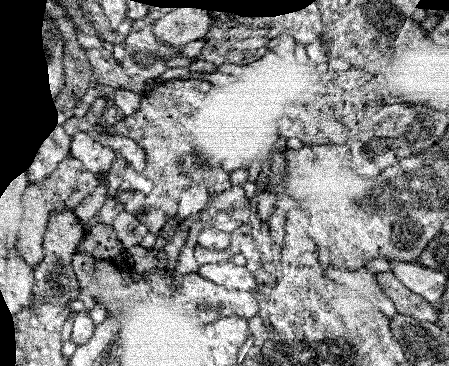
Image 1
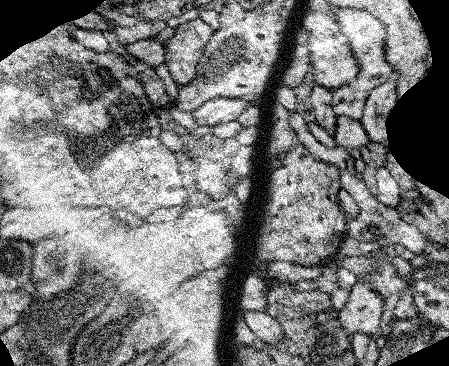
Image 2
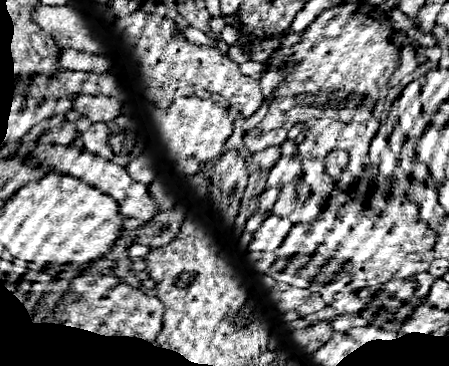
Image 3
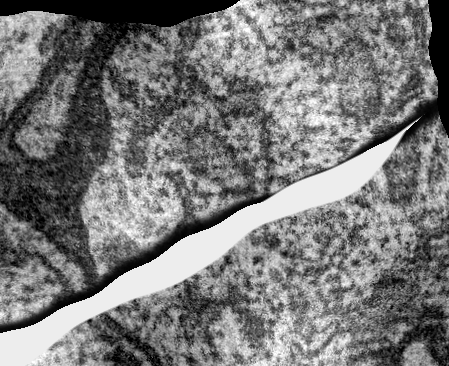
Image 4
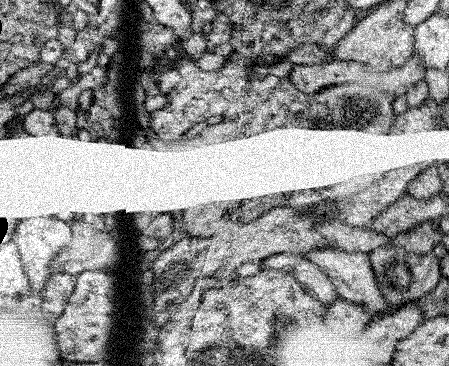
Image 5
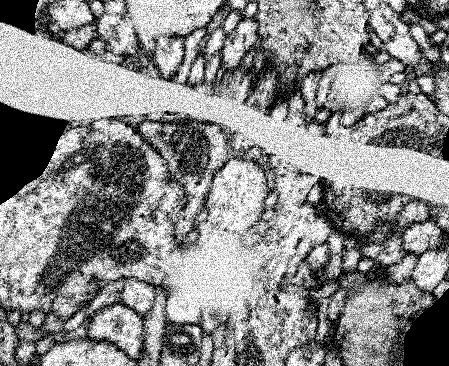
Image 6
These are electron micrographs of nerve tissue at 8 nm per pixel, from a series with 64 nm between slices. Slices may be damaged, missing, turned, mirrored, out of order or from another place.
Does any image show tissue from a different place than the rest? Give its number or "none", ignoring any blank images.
4

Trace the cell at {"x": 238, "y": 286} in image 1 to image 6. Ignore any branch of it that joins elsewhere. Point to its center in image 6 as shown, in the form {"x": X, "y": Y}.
{"x": 170, "y": 49}

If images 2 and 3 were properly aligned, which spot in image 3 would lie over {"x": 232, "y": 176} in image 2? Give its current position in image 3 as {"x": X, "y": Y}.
{"x": 243, "y": 158}

